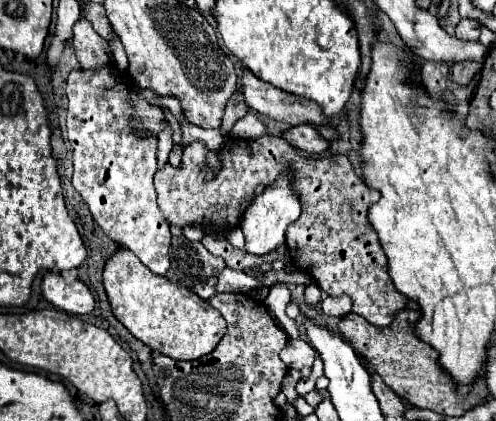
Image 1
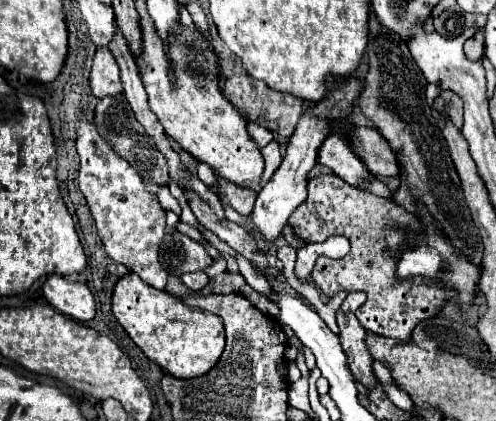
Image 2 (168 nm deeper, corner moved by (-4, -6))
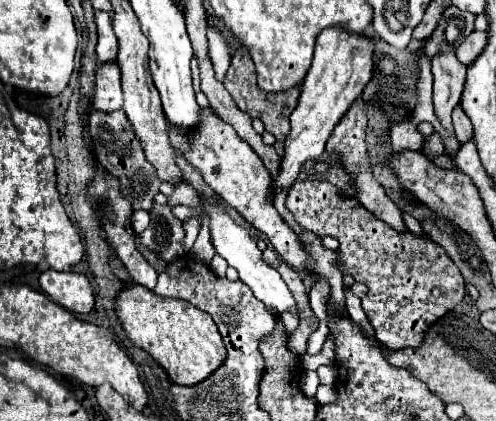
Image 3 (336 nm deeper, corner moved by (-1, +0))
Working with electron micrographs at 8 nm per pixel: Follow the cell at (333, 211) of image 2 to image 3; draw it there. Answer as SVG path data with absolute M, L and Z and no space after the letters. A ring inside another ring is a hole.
M329 182L303 186L303 198L287 198L287 208L295 220L317 236L333 236L341 242L341 272L363 282L369 292L363 298L363 310L371 320L375 338L389 350L417 348L429 326L451 312L465 296L465 282L451 258L429 238L417 238L411 232L395 232L379 218L371 216L359 200L339 196L339 188Z

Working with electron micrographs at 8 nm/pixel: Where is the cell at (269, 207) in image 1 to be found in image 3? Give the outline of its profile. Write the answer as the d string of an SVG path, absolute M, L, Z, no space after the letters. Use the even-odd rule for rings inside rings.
M341 26L327 28L317 36L313 64L303 80L297 108L291 114L291 132L285 140L285 158L281 160L281 172L273 182L273 192L277 188L291 188L291 184L299 176L303 162L317 160L325 152L325 144L333 128L359 98L373 76L373 54L375 46L371 38L347 32Z

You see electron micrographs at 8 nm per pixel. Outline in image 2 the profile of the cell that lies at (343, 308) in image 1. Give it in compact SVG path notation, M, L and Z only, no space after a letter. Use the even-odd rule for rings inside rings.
M350 292L350 294L346 296L346 300L342 302L342 310L346 310L346 312L356 312L356 310L364 304L364 300L366 300L366 294L364 294L364 292Z

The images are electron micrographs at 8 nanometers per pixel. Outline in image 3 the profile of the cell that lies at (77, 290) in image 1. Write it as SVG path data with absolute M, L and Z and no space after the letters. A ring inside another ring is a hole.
M47 270L39 278L41 290L59 306L75 314L87 314L95 306L95 294L85 274Z

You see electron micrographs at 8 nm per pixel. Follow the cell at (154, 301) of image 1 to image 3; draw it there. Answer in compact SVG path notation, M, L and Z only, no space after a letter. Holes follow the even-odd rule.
M135 284L119 292L117 316L131 342L149 352L165 368L173 384L199 384L209 378L227 358L227 348L211 316L199 312L199 308L191 308L183 300L161 298Z

